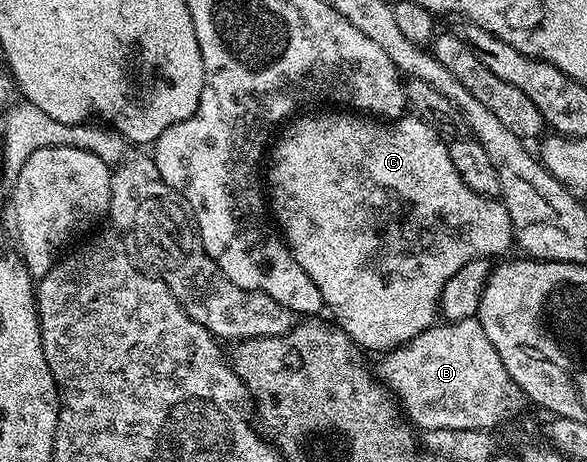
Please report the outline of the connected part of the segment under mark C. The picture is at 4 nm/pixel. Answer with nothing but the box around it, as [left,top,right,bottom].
[268,109,514,353]

